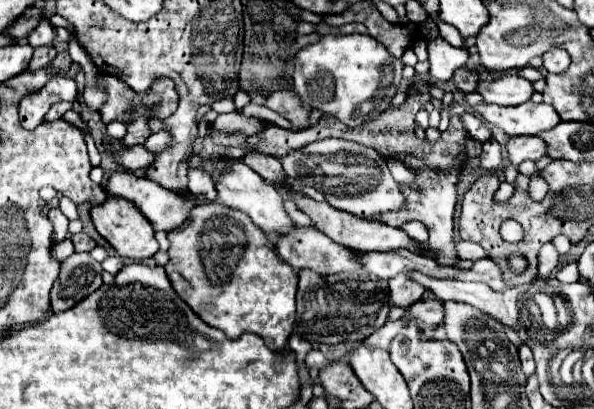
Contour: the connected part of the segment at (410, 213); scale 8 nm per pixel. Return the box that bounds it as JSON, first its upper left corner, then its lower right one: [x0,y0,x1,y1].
[374,152,466,266]

